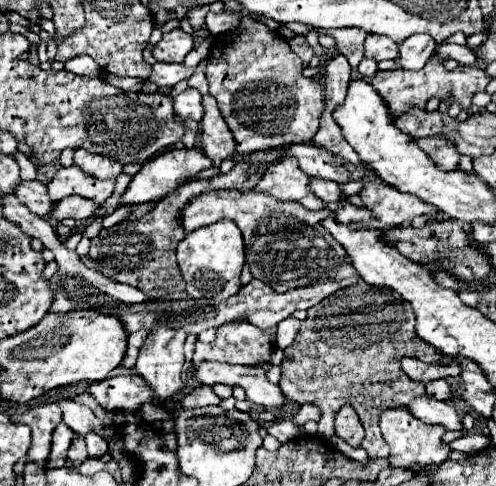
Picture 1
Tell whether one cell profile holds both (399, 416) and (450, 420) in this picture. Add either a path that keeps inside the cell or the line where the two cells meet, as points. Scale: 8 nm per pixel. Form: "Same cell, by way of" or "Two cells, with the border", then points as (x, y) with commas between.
Two cells, with the border (407, 406), (411, 410), (411, 413), (415, 415), (415, 417), (421, 419), (423, 423), (436, 424), (436, 426), (443, 426), (444, 430), (446, 431)

